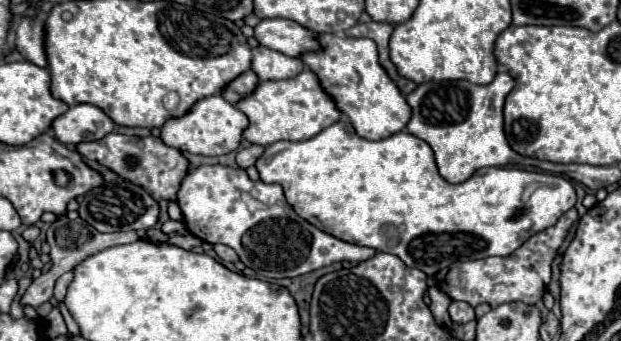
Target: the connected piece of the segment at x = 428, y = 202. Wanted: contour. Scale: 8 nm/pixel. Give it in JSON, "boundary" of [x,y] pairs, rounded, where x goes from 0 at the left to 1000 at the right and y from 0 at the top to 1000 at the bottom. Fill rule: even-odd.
{"boundary":[[[548,346],[490,416],[441,416],[412,469],[419,528],[451,540],[473,622],[554,710],[596,721],[612,739],[638,745],[660,786],[683,792],[689,809],[721,786],[738,762],[770,762],[786,751],[824,745],[853,686],[895,657],[899,639],[928,598],[928,557],[908,516],[834,493],[773,493],[744,540],[718,534],[702,493],[699,446],[689,416],[660,387],[638,387],[618,411],[596,416],[580,405],[560,346]]]}

